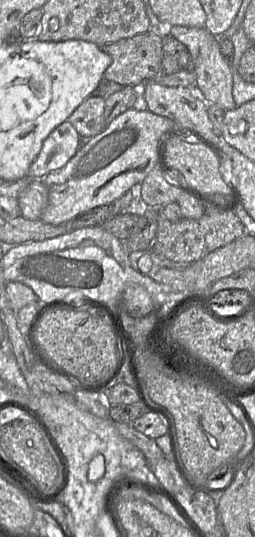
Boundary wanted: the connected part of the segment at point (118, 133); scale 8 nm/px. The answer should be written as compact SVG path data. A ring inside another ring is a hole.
M148 109L125 111L115 117L101 133L82 143L63 167L46 176L48 200L40 220L51 225L71 221L95 207L113 204L134 186L140 185L154 169L166 176L164 166L167 137L191 131L194 129L178 126L173 120Z

